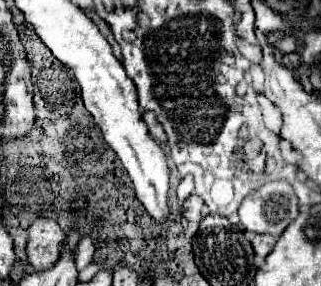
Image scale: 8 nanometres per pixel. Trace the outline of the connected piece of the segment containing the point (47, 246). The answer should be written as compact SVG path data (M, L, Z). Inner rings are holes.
M36 218L28 230L28 244L26 244L26 256L34 270L50 268L60 256L60 242L64 240L64 232L56 220L48 218Z

